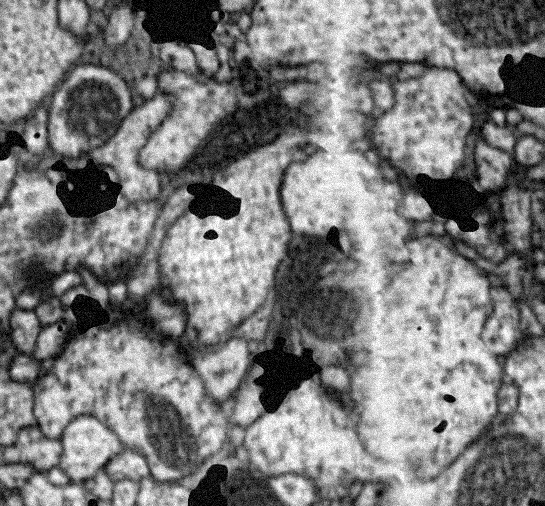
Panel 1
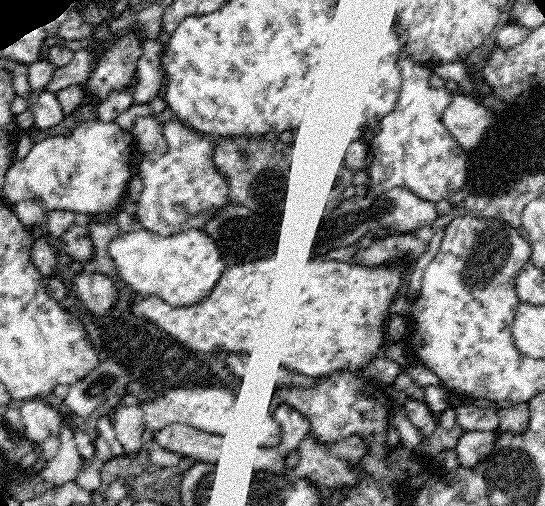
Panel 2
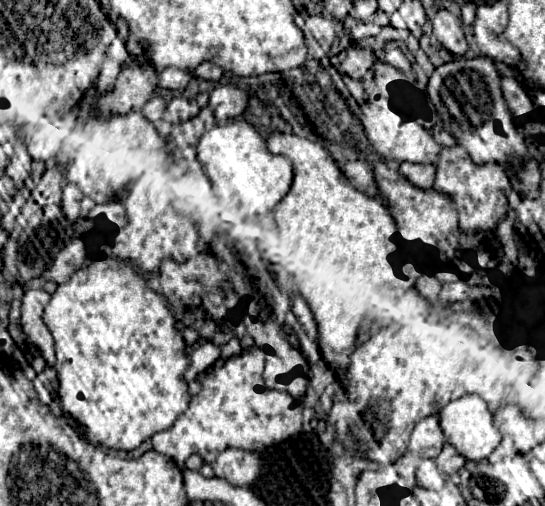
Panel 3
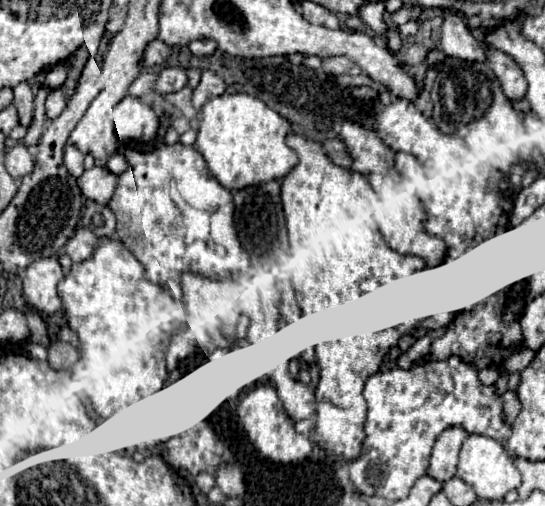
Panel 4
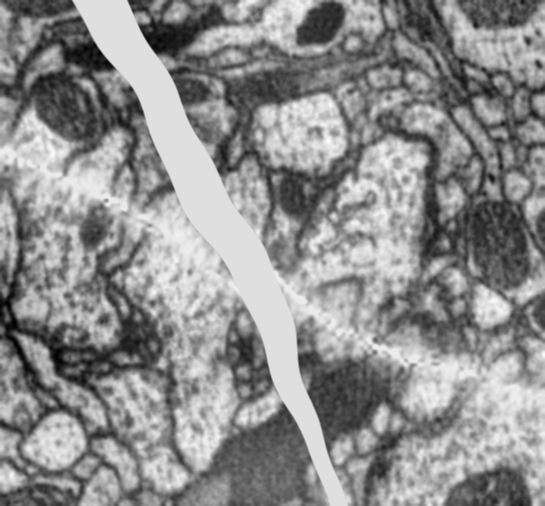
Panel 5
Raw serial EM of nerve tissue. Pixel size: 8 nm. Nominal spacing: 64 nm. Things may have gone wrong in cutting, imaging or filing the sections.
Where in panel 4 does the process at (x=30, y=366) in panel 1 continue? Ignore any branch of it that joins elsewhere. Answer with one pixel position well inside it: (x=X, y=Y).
(x=512, y=406)

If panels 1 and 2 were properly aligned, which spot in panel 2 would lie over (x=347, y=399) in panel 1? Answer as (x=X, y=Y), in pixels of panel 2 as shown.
(x=370, y=136)

